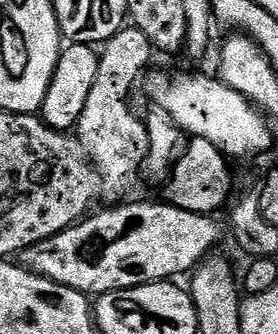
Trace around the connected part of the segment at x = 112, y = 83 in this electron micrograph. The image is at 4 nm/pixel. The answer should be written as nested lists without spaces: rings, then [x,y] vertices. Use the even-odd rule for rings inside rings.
[[[134,28],[118,30],[102,47],[97,80],[93,80],[89,100],[85,100],[85,112],[81,112],[79,117],[78,129],[87,133],[87,153],[95,171],[105,180],[108,191],[125,189],[127,181],[142,171],[143,161],[147,159],[147,123],[142,117],[135,115],[135,110],[131,107],[131,93],[134,92],[139,77],[141,82],[148,73],[147,65],[151,62],[151,54],[153,55],[153,47],[149,44],[145,32]]]

